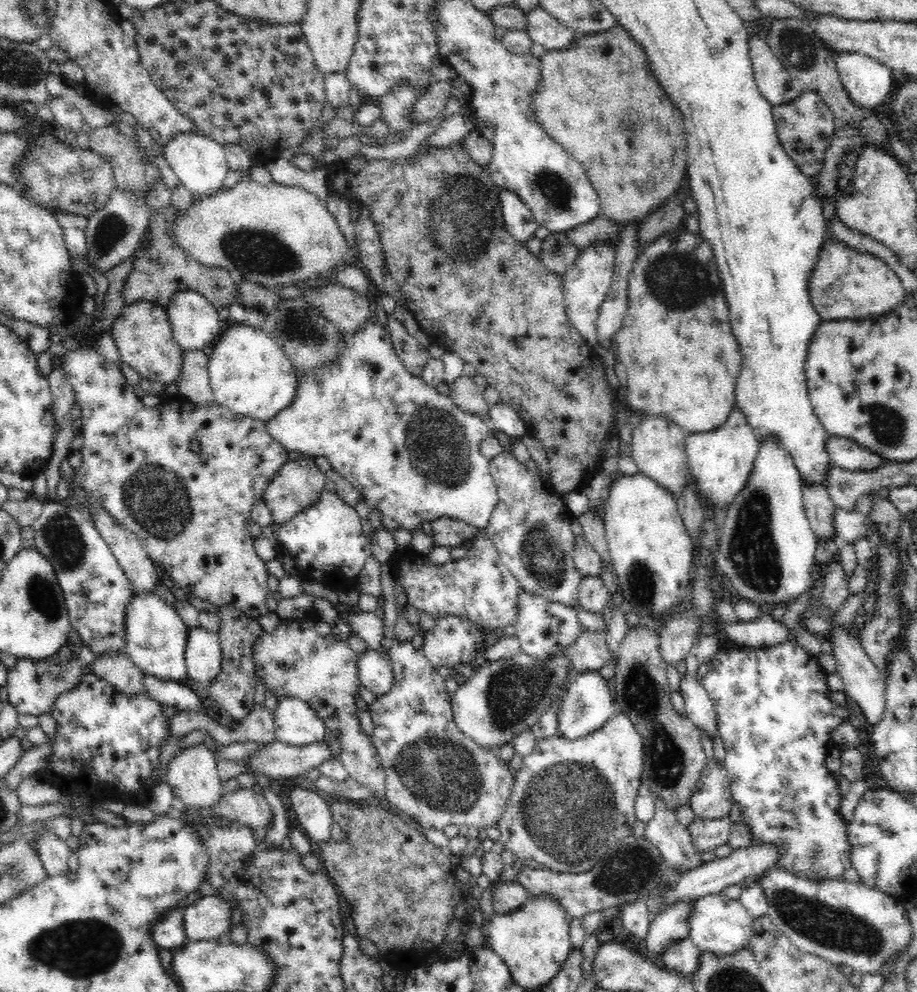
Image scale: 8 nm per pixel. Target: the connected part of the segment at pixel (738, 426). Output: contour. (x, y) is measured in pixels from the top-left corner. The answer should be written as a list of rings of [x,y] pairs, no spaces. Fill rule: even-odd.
[[[734,403],[729,418],[717,428],[717,431],[706,432],[701,435],[688,435],[686,442],[687,462],[690,466],[691,476],[696,480],[696,486],[700,494],[712,504],[712,506],[726,506],[737,499],[746,482],[750,478],[750,472],[754,470],[758,458],[760,443],[756,440],[754,432],[747,426],[738,403]]]

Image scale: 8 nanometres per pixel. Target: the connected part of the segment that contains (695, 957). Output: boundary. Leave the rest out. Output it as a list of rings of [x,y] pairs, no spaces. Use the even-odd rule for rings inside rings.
[[[684,939],[678,944],[674,944],[660,958],[661,965],[669,971],[676,971],[682,976],[694,976],[698,969],[702,952],[689,939]]]

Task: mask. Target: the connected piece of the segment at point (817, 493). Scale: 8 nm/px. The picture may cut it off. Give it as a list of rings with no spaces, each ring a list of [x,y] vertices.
[[[802,487],[805,514],[814,531],[816,541],[824,542],[827,538],[836,537],[834,521],[837,507],[834,505],[826,487]]]

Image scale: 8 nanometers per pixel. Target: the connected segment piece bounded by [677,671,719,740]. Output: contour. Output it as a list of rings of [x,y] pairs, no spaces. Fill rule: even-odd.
[[[688,671],[680,677],[677,690],[685,700],[685,715],[696,727],[713,737],[719,734],[718,717],[712,699],[702,683]]]

